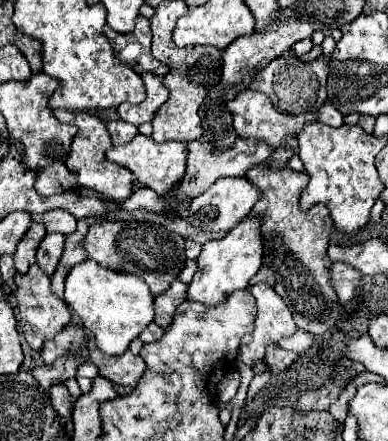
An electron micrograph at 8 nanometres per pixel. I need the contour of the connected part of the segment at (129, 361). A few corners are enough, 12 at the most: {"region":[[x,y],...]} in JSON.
{"region":[[89,334],[89,356],[117,386],[137,386],[145,362],[131,350],[107,356]]}

